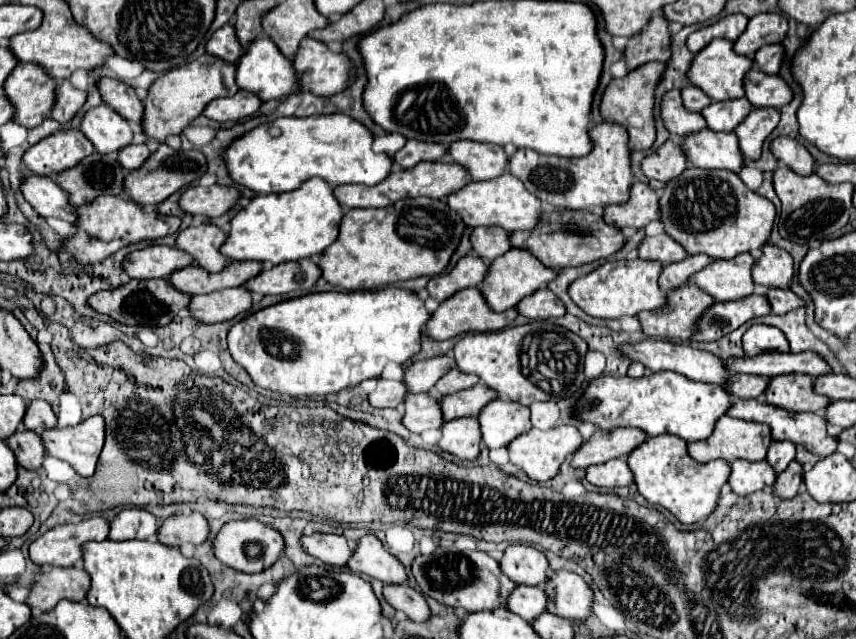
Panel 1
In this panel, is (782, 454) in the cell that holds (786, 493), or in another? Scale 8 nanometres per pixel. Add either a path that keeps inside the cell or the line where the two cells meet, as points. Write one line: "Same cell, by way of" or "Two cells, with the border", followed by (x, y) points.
Two cells, with the border (778, 474), (785, 471), (785, 469), (787, 469), (787, 467), (789, 466), (789, 463), (791, 463), (791, 461), (796, 460)

